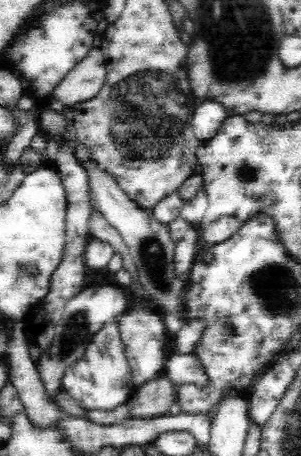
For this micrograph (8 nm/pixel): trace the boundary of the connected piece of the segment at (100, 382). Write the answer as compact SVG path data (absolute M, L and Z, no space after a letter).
M116 319L101 328L93 336L93 342L87 346L83 357L65 370L62 390L67 391L85 410L111 410L132 396L135 384Z

